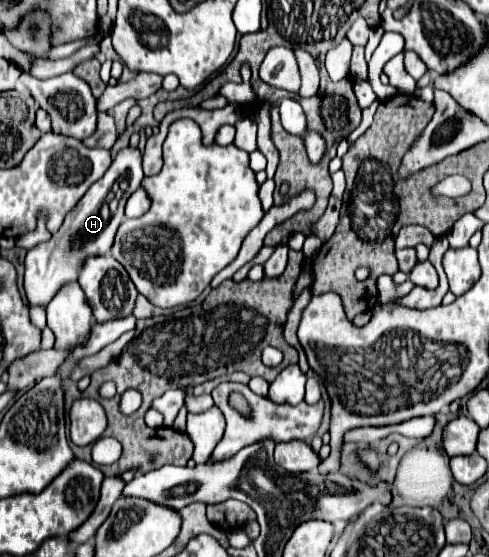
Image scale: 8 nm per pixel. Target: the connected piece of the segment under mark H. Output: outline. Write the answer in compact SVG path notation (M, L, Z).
M123 148L105 172L105 176L97 180L77 202L77 206L65 216L63 226L51 236L51 240L41 242L27 252L23 286L29 306L47 306L65 284L77 282L87 258L107 256L111 252L117 228L125 218L125 202L139 188L141 180L141 152L133 148Z

